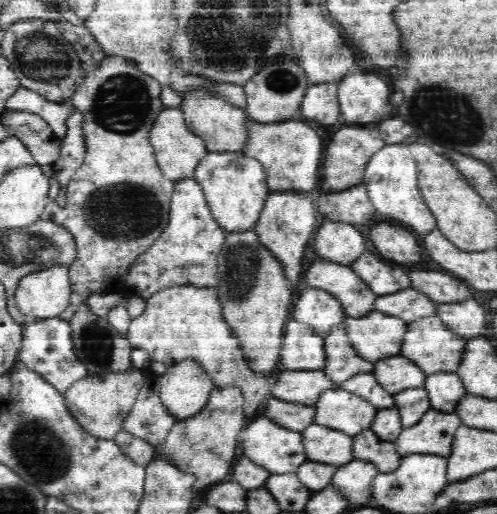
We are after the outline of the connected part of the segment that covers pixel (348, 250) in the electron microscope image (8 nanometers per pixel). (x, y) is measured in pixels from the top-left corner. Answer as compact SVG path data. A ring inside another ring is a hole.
M329 221L322 223L316 236L314 236L313 254L318 254L322 260L342 265L352 265L366 250L366 238L360 230L356 230L350 224L340 224L340 222Z

